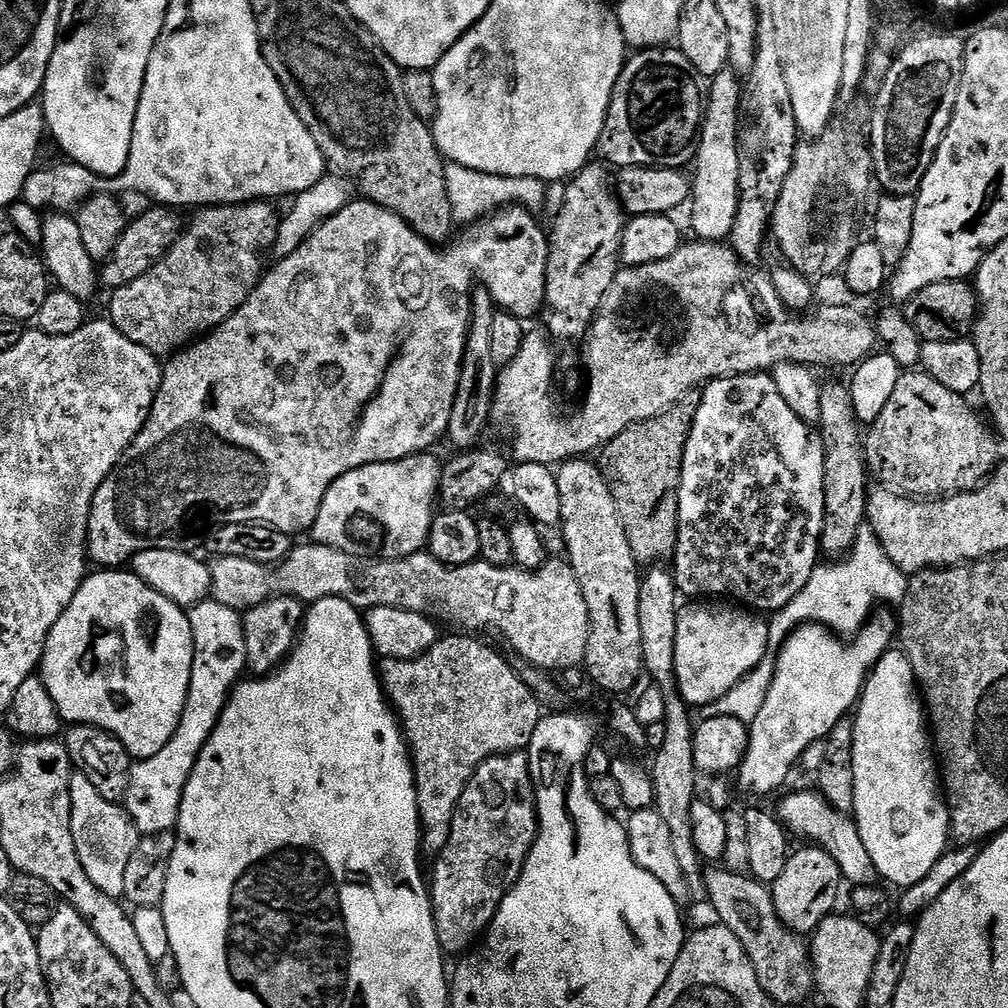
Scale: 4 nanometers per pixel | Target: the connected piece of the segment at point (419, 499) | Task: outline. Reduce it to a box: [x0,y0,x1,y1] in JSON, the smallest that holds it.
[320,454,441,560]

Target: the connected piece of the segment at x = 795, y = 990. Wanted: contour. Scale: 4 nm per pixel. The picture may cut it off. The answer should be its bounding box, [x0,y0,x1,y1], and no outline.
[702,866,816,1004]

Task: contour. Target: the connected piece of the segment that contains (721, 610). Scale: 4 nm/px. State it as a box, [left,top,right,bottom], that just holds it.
[674,602,769,706]

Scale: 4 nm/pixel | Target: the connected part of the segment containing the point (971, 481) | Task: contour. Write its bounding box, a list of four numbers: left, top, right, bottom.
[864,370,998,498]

